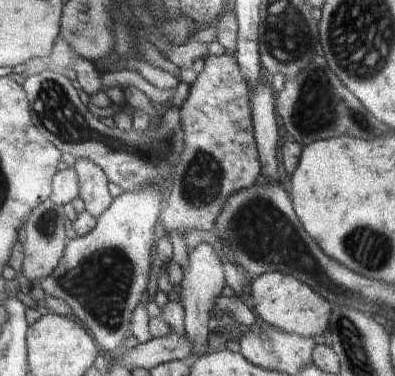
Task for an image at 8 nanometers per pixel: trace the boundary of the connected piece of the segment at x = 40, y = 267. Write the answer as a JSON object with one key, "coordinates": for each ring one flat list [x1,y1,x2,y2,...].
{"coordinates":[[52,198,47,199,32,212,31,218,24,226,25,235,25,260,23,271,30,281,41,280,55,273,55,269,64,257,67,249,66,238,66,213,62,204,57,204]]}

